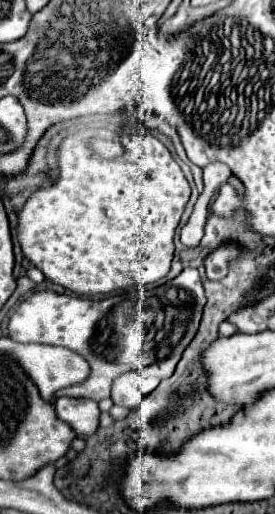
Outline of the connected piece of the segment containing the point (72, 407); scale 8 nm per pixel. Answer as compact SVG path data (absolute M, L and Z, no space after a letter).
M59 398L55 404L59 420L67 422L79 438L87 438L99 428L99 406L89 398Z

